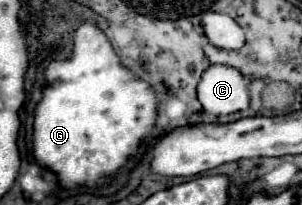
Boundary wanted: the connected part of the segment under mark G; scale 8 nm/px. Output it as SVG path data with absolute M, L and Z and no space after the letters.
M82 21L74 31L72 55L64 61L50 61L44 69L44 93L34 107L34 159L40 167L56 175L62 189L100 187L106 185L128 159L138 155L142 139L154 129L158 99L148 81L122 65L118 53L112 49L108 37L92 21Z

